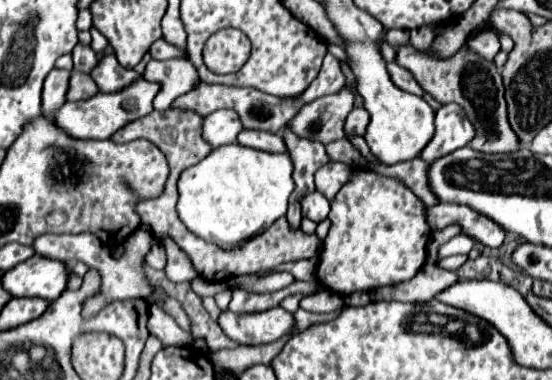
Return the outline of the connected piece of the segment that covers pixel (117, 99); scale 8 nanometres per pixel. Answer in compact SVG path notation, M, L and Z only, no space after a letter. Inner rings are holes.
M135 80L131 88L123 88L123 92L111 92L111 96L97 92L93 98L81 100L81 102L65 102L57 114L55 122L61 130L65 130L69 136L79 140L107 140L115 134L115 130L123 128L125 124L133 122L135 118L143 118L149 112L153 112L153 98L159 92L159 84L147 82L147 80Z

